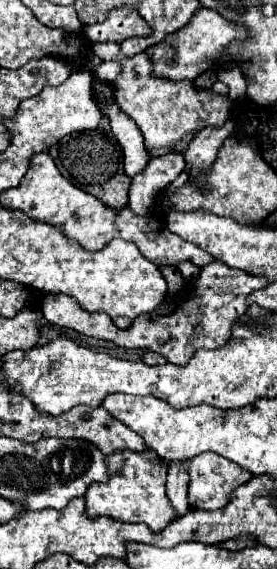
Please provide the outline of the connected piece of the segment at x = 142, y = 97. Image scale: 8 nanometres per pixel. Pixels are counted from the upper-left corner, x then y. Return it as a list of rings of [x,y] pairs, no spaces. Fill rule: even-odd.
[[[95,43],[93,51],[103,59],[119,59],[123,65],[121,75],[113,85],[117,85],[117,93],[121,93],[121,111],[127,113],[139,127],[145,137],[145,149],[175,149],[177,143],[187,135],[195,135],[205,127],[221,127],[227,117],[233,101],[229,97],[215,95],[211,89],[197,91],[191,81],[153,81],[149,73],[153,73],[153,65],[149,65],[145,53],[123,57],[119,53],[119,43]]]

